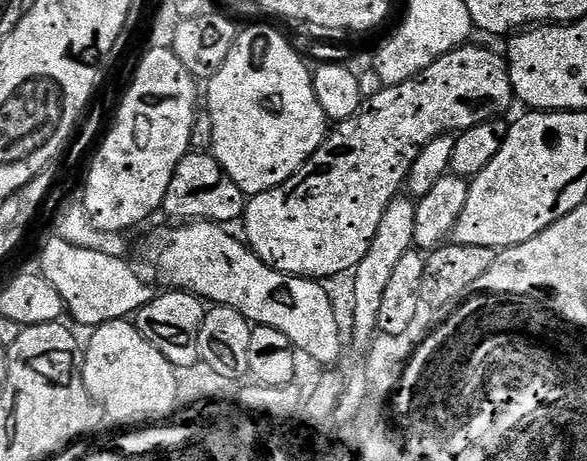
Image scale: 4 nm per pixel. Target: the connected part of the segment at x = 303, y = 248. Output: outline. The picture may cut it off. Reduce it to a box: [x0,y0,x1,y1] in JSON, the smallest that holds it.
[241,42,515,281]

